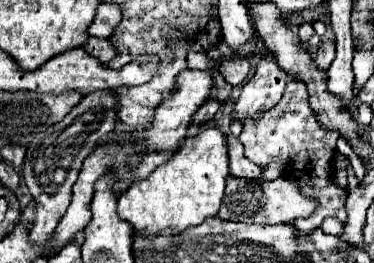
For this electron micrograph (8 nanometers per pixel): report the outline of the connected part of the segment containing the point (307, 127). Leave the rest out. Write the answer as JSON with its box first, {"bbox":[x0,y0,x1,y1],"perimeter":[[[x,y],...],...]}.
{"bbox":[240,80,348,232],"perimeter":[[[292,80],[284,90],[282,100],[274,108],[266,110],[258,122],[252,120],[244,122],[244,130],[240,134],[240,142],[244,144],[246,150],[244,154],[260,166],[268,166],[268,162],[276,158],[286,162],[286,176],[296,178],[300,182],[302,192],[318,200],[318,208],[314,210],[312,216],[292,222],[300,232],[312,232],[328,216],[334,216],[342,224],[346,224],[348,214],[344,210],[344,200],[348,192],[332,182],[334,174],[332,160],[336,154],[338,136],[340,134],[336,130],[328,130],[322,128],[322,124],[318,124],[318,116],[312,112],[308,104],[308,90],[300,80]]]}

